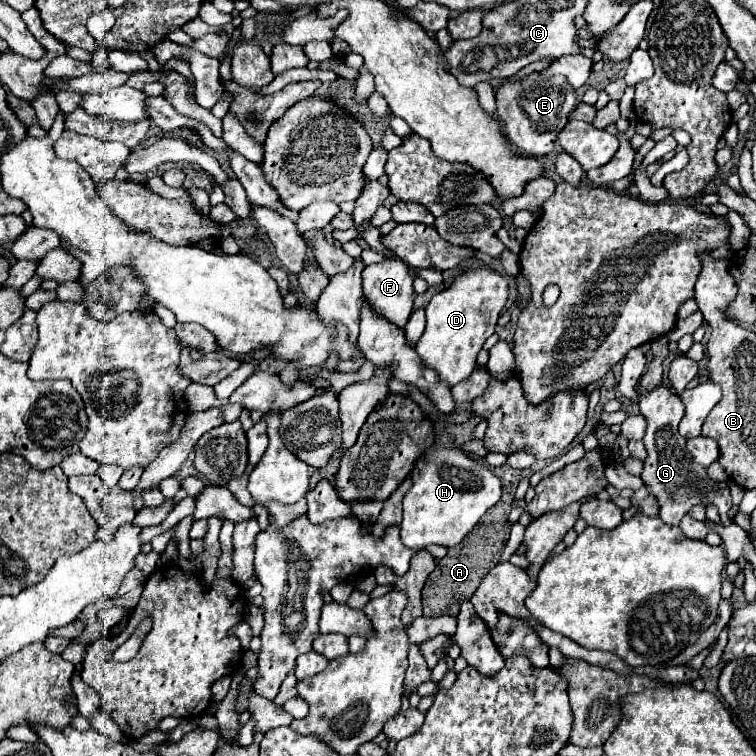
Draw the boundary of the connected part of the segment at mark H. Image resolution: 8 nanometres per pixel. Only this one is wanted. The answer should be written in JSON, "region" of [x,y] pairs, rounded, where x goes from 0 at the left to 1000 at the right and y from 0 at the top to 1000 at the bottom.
{"region":[[[590,587],[569,590],[545,622],[545,646],[534,656],[534,688],[529,693],[532,720],[563,725],[569,720],[603,722],[630,696],[638,680],[661,661],[661,635],[632,608],[616,606],[606,593]]]}

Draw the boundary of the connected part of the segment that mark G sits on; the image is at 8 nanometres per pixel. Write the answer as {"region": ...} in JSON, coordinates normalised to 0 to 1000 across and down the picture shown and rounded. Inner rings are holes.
{"region":[[[873,508],[860,516],[841,511],[841,521],[844,521],[847,545],[857,556],[857,566],[852,574],[857,606],[852,611],[849,635],[860,646],[860,653],[865,653],[870,659],[873,685],[881,693],[897,693],[918,667],[931,667],[931,669],[944,667],[952,677],[955,693],[966,696],[968,693],[963,688],[963,675],[968,672],[966,648],[963,646],[958,651],[944,648],[944,635],[939,635],[934,630],[934,622],[913,606],[913,598],[907,595],[907,579],[897,574],[897,561],[905,550],[902,526],[897,526],[897,521],[892,521],[884,508]]]}

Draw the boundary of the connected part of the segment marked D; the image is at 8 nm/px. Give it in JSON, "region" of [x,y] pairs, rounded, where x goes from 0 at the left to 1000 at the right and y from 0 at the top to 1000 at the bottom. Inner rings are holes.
{"region":[[[638,352],[603,365],[595,381],[571,392],[563,405],[563,434],[548,463],[563,487],[579,495],[582,505],[603,511],[630,489],[630,471],[646,444],[653,442],[661,413],[672,397],[672,370],[656,357]]]}

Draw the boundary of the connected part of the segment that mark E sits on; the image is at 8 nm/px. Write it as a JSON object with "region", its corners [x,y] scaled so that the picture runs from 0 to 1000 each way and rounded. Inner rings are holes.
{"region":[[[701,98],[690,106],[667,111],[656,122],[656,151],[659,159],[667,161],[667,180],[685,204],[698,209],[717,209],[733,198],[738,175],[749,167],[751,153],[759,146],[759,138],[762,127],[743,101],[717,106],[709,98]]]}

